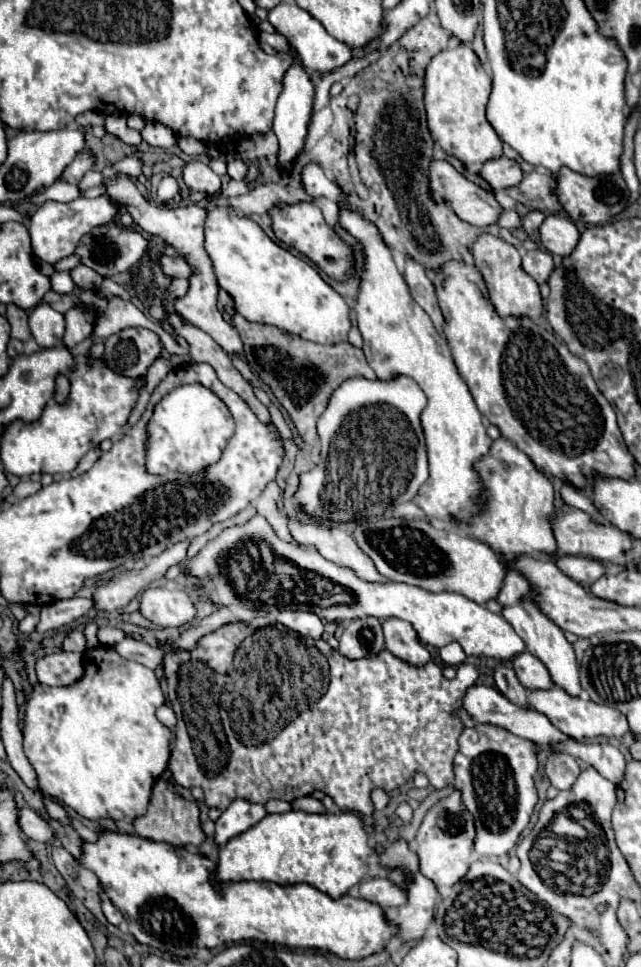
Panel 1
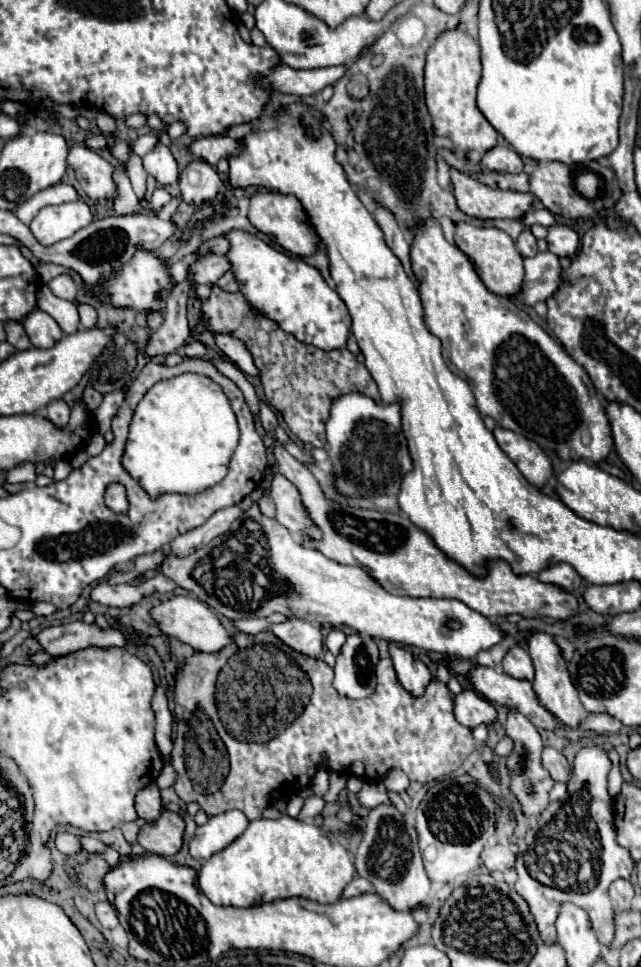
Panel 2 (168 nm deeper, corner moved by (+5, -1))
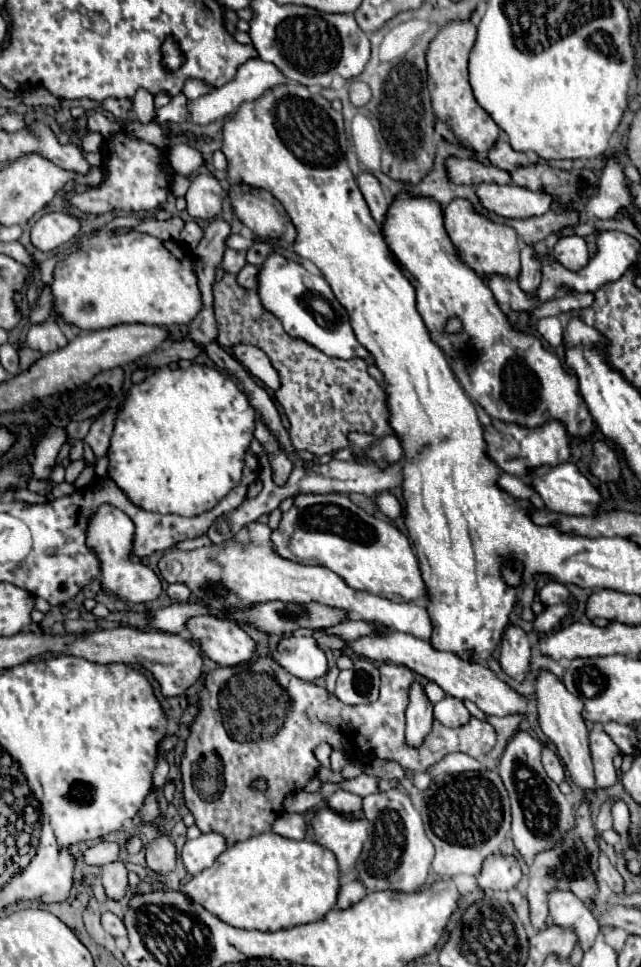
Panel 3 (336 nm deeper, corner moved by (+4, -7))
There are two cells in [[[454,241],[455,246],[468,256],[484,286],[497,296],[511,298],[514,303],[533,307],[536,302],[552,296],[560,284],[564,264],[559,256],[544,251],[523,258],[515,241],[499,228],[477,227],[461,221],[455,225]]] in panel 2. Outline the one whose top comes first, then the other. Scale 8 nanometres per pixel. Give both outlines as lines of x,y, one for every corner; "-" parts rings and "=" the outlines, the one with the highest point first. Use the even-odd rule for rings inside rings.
461,221
455,225
454,241
455,246
468,256
478,277
490,292
505,298
514,298
520,294
525,276
524,258
516,249
515,241
506,232
499,228
477,227
=
538,252
536,256
524,258
525,276
523,276
520,294
511,298
514,303
533,307
538,301
546,301
549,296
556,292
563,272
563,260
552,252

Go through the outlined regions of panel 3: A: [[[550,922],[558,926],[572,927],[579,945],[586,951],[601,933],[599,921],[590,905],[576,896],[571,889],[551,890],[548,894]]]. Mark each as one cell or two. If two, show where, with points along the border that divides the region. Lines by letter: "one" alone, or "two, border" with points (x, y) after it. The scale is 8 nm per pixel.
A: one

